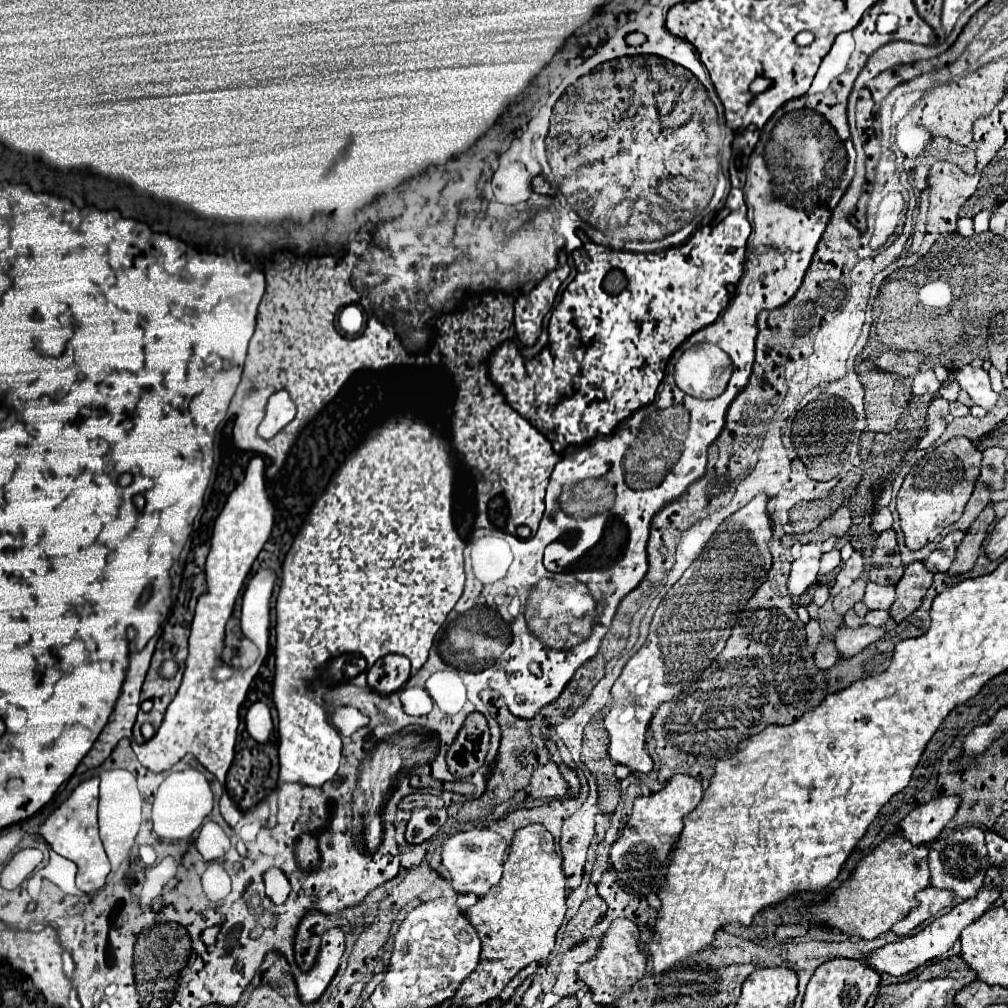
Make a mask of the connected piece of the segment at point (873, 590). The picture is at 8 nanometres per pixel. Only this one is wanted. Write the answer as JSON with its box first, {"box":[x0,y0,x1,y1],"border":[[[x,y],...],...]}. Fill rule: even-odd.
{"box":[864,583,896,611],"border":[[[868,583],[866,585],[866,595],[864,595],[864,605],[874,611],[874,609],[890,609],[896,599],[894,585],[876,585]]]}

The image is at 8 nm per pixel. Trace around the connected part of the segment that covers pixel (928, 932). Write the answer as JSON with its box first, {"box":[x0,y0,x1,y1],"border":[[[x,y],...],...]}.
{"box":[864,887,1000,975],"border":[[[982,887],[978,889],[978,893],[966,901],[962,901],[960,905],[956,905],[950,913],[942,915],[942,917],[936,917],[928,927],[924,927],[922,931],[918,931],[916,935],[912,937],[904,937],[902,941],[896,941],[896,943],[888,943],[886,947],[880,947],[876,951],[872,951],[864,963],[870,965],[874,971],[878,971],[880,975],[888,973],[888,975],[906,975],[914,969],[918,969],[920,965],[926,965],[928,961],[940,957],[942,953],[946,953],[960,937],[962,929],[968,927],[976,917],[980,917],[998,897],[1000,897],[1000,887]]]}

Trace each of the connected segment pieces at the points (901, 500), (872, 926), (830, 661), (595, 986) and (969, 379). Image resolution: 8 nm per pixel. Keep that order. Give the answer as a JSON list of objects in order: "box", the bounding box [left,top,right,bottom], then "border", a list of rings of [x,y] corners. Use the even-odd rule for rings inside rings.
[{"box":[896,437,982,549],"border":[[[954,437],[948,443],[926,453],[910,469],[896,497],[900,529],[904,533],[904,543],[908,549],[922,549],[924,545],[932,543],[944,527],[962,517],[964,507],[980,477],[980,463],[982,453],[974,447],[972,441],[968,437]]]},{"box":[810,833,930,939],"border":[[[900,833],[892,835],[858,863],[850,879],[842,883],[830,899],[810,905],[810,923],[836,927],[846,935],[858,935],[862,939],[876,939],[878,935],[890,931],[894,923],[918,905],[916,893],[930,885],[926,857],[926,845],[912,845]]]},{"box":[814,639,838,669],"border":[[[822,639],[822,641],[818,643],[816,653],[814,653],[814,663],[816,663],[816,667],[818,667],[818,669],[830,669],[836,661],[838,661],[838,651],[836,651],[834,643]]]},{"box":[578,919,646,1005],"border":[[[616,919],[612,927],[606,931],[602,949],[594,959],[578,967],[578,977],[590,987],[592,1001],[596,1005],[612,1005],[618,997],[628,993],[636,981],[640,981],[646,973],[646,953],[638,947],[640,929],[630,919]]]},{"box":[954,365,998,411],"border":[[[964,365],[962,369],[958,369],[954,373],[954,379],[960,383],[960,387],[972,397],[972,401],[980,407],[984,407],[986,411],[990,411],[996,401],[998,395],[992,391],[990,387],[990,379],[988,379],[988,371],[984,371],[982,367],[972,367],[972,365]]]}]

